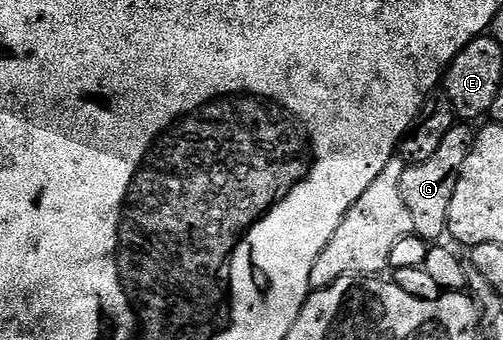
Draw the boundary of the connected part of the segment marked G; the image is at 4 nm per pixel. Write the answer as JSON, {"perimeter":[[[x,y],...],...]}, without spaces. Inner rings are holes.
{"perimeter":[[[456,123],[445,134],[441,147],[430,159],[416,165],[408,164],[401,175],[401,199],[405,199],[405,207],[409,207],[409,216],[413,218],[413,234],[426,243],[435,243],[439,236],[447,233],[449,219],[449,203],[453,203],[453,191],[457,191],[457,179],[461,175],[461,167],[465,167],[465,159],[475,142],[477,129],[471,123]]]}

